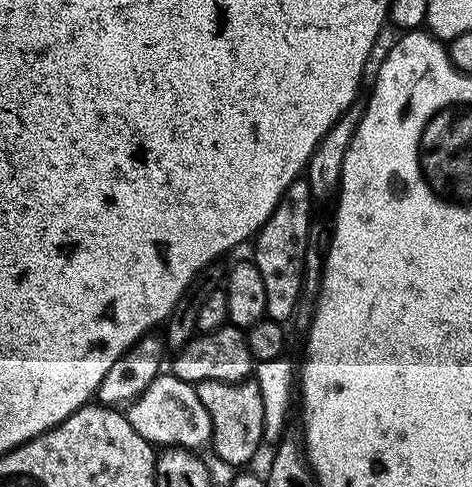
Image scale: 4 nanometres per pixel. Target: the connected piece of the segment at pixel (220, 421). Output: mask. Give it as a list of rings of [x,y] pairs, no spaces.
[[[203,379],[201,383],[195,384],[198,397],[206,409],[209,410],[213,421],[213,435],[210,442],[211,449],[216,450],[216,455],[224,463],[229,463],[232,467],[240,467],[243,463],[248,463],[256,455],[256,450],[265,442],[264,440],[264,411],[263,399],[259,385],[255,381],[245,381],[242,383],[223,383],[217,379]]]

